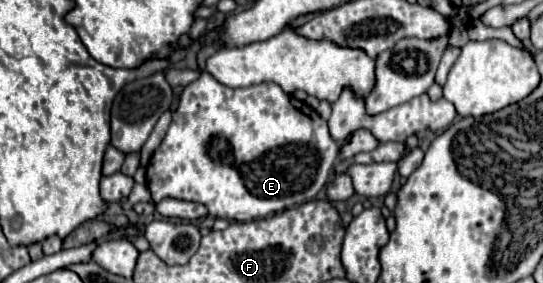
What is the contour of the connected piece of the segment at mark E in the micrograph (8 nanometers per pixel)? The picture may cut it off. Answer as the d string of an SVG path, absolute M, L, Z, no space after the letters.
M201 72L195 82L185 86L165 140L147 164L147 186L155 204L163 198L191 200L205 204L213 218L251 222L313 200L333 174L337 154L339 144L331 140L327 122L305 102L287 96L277 84L229 88Z

